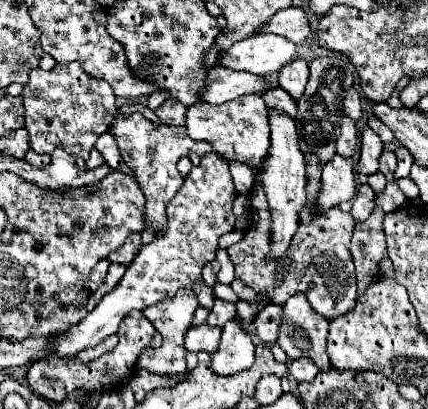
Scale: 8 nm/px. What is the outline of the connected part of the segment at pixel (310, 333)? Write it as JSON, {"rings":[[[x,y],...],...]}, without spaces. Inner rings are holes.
{"rings":[[[294,294],[288,298],[284,304],[284,320],[278,336],[278,344],[288,354],[288,358],[296,360],[300,356],[306,356],[314,360],[322,372],[332,370],[326,352],[326,338],[328,320],[320,318],[320,314],[308,306],[306,294]]]}

